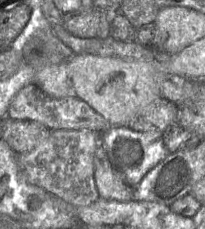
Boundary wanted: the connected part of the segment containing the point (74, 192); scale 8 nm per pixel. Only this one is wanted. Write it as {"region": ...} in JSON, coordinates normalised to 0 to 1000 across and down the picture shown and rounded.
{"region":[[[249,568],[161,655],[93,668],[88,716],[137,799],[185,812],[356,904],[434,895],[483,865],[459,777],[459,668],[488,585],[449,568]]]}

